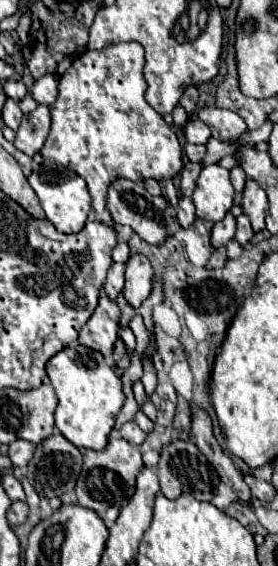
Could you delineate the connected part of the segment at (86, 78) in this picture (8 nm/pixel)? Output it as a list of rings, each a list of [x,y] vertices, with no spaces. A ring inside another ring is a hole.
[[[138,42],[80,54],[58,78],[58,96],[50,104],[52,128],[40,150],[44,158],[68,166],[86,180],[94,212],[110,228],[116,224],[106,208],[106,192],[114,180],[168,180],[182,170],[182,148],[174,130],[144,100],[144,62],[144,48]]]

